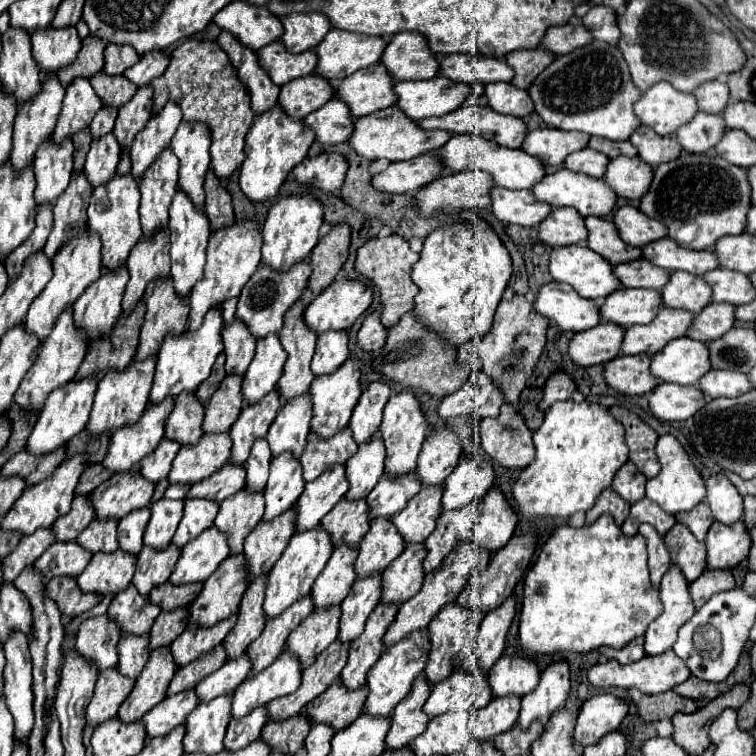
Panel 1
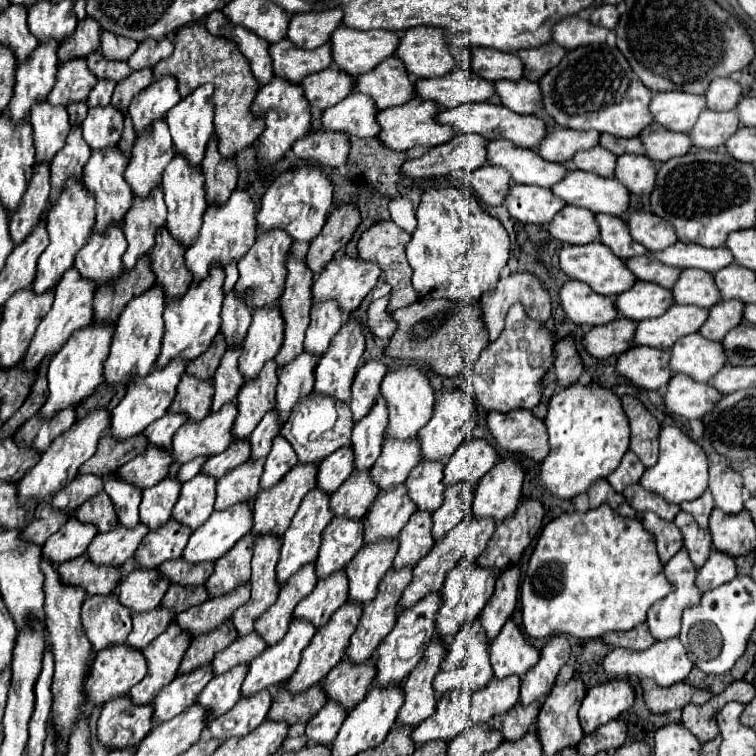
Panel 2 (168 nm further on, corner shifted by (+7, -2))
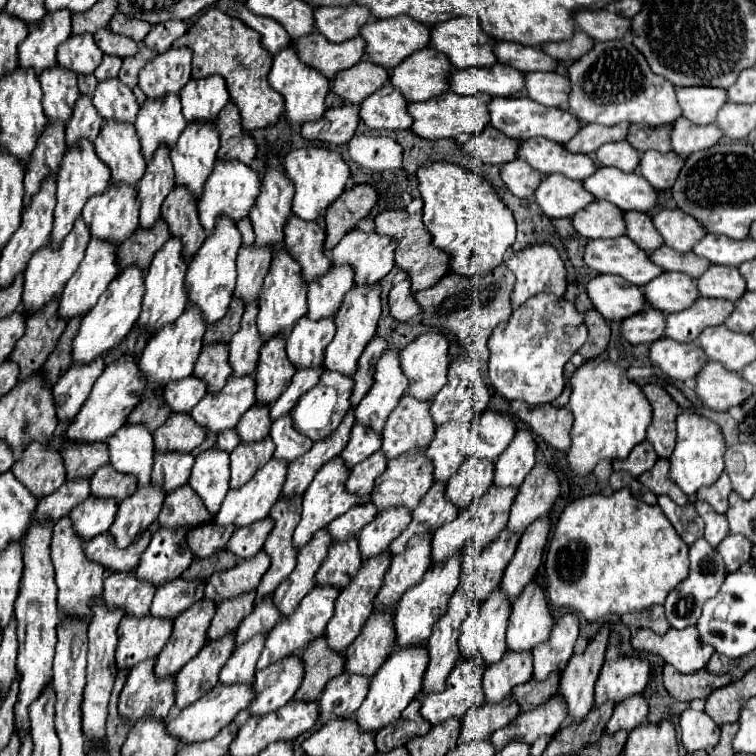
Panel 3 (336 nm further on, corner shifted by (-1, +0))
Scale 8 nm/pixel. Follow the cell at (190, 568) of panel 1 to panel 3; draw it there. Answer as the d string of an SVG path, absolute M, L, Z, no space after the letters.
M274 457L262 467L258 469L258 473L242 487L242 489L230 489L228 495L224 497L224 503L220 507L220 511L216 513L214 521L218 525L250 525L258 519L268 517L272 505L278 501L278 495L282 493L282 485L284 485L284 477L286 477L286 461L276 461Z

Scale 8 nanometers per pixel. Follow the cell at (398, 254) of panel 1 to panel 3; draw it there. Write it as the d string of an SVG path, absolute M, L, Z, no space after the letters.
M388 209L388 211L380 213L374 221L376 221L376 231L380 235L390 235L398 241L396 265L410 275L412 291L416 293L416 291L436 285L436 281L446 273L446 267L450 263L450 255L432 245L430 233L426 233L426 227L422 225L422 215L420 213L410 215L406 209Z

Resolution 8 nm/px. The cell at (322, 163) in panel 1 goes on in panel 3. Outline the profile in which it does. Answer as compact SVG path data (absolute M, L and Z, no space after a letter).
M338 105L326 109L322 119L304 123L302 137L310 141L322 141L328 145L344 145L352 139L358 121L360 121L360 105Z

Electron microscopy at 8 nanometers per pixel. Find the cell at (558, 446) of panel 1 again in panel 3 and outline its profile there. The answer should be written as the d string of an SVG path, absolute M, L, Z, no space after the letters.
M606 353L578 367L570 383L570 409L574 413L574 425L572 445L566 453L570 467L578 475L588 475L600 459L628 457L626 453L630 453L638 443L646 439L646 429L652 421L650 401L646 401L646 395L642 393L640 385L628 379L626 369L612 363Z

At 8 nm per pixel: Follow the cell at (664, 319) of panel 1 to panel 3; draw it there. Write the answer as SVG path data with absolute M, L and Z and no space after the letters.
M700 297L686 311L682 309L680 313L670 313L666 317L666 337L680 341L680 343L696 341L702 329L722 325L726 317L730 317L732 311L734 311L732 301Z

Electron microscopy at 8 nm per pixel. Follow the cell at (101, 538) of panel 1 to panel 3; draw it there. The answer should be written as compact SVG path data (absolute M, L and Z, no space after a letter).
M110 463L102 465L102 469L98 469L98 473L92 477L92 495L96 497L112 497L116 501L122 501L132 495L136 487L138 481L134 481L134 477L118 473Z

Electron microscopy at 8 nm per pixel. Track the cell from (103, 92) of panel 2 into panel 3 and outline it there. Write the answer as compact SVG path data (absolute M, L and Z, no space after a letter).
M104 55L102 63L100 63L100 65L98 65L98 69L94 71L94 75L96 75L96 79L118 77L120 65L122 65L122 59L120 59L120 57L110 57L110 55Z

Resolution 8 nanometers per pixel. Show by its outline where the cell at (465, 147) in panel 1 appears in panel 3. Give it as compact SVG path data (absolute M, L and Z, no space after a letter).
M532 137L522 143L520 159L528 161L536 171L544 175L564 173L572 179L586 179L596 173L598 165L592 157L582 157L580 153L566 153L560 143L546 137Z

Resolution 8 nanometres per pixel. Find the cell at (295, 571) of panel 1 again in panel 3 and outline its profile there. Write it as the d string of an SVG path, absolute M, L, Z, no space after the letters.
M334 457L334 459L328 461L328 465L322 465L322 469L318 469L318 473L314 475L310 487L306 489L304 503L302 503L302 507L304 507L304 509L302 509L302 519L300 519L300 523L296 525L296 529L294 529L294 545L296 545L296 549L300 549L302 545L306 545L318 529L326 527L332 519L336 519L336 517L340 517L342 513L346 513L352 505L365 504L371 501L370 494L359 497L354 494L346 493L348 471L350 471L350 469L344 465L342 457Z

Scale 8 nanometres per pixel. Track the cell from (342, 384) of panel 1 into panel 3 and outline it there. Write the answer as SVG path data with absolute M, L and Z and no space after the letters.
M380 283L352 285L350 293L346 293L346 297L342 301L342 309L338 309L338 313L336 313L336 335L326 349L326 361L324 361L326 369L340 371L348 377L354 375L354 369L358 365L358 357L362 355L362 349L376 335L376 323L378 323L378 317L382 313L380 293L382 293Z

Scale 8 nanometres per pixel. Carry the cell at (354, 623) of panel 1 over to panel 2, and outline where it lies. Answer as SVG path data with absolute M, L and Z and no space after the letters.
M396 539L390 541L376 541L364 545L358 555L346 565L348 577L348 601L354 603L370 603L378 595L378 585L386 571L392 567L392 559L396 555Z

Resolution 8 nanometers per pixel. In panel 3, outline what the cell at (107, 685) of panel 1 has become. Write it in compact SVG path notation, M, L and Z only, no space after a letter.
M122 617L118 627L116 667L132 669L140 661L156 657L172 633L174 621L158 621L158 617Z

